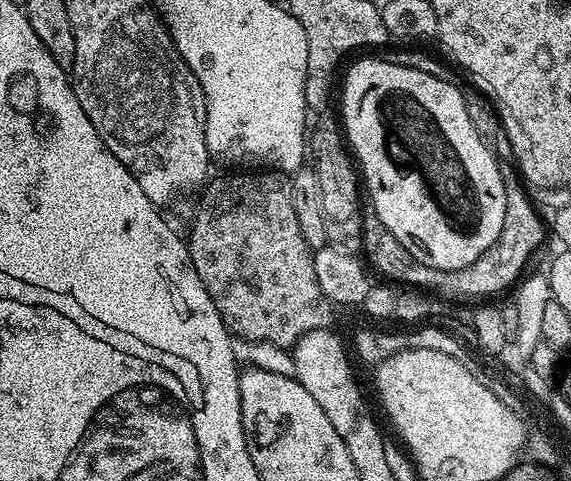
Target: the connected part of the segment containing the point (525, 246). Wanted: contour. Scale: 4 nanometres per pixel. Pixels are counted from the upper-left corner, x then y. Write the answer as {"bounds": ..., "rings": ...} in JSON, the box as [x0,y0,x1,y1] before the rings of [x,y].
{"bounds":[362,164,546,299],"rings":[[[501,164],[500,174],[506,187],[506,219],[502,219],[502,231],[496,242],[477,261],[470,263],[470,267],[462,267],[458,271],[438,271],[434,267],[426,267],[426,263],[418,263],[418,259],[414,259],[414,255],[410,255],[410,251],[406,251],[406,247],[402,247],[402,243],[398,243],[398,239],[390,235],[390,231],[386,231],[382,219],[378,219],[378,215],[370,207],[365,208],[362,213],[365,253],[363,256],[367,264],[373,270],[376,268],[384,276],[381,278],[389,282],[401,281],[404,287],[427,291],[429,294],[437,293],[440,297],[492,299],[495,298],[492,297],[495,293],[500,293],[503,289],[511,290],[521,280],[525,272],[523,269],[527,267],[528,260],[535,255],[536,248],[543,243],[546,221],[540,218],[539,211],[532,206],[532,201],[528,198],[529,190],[515,164]]]}

